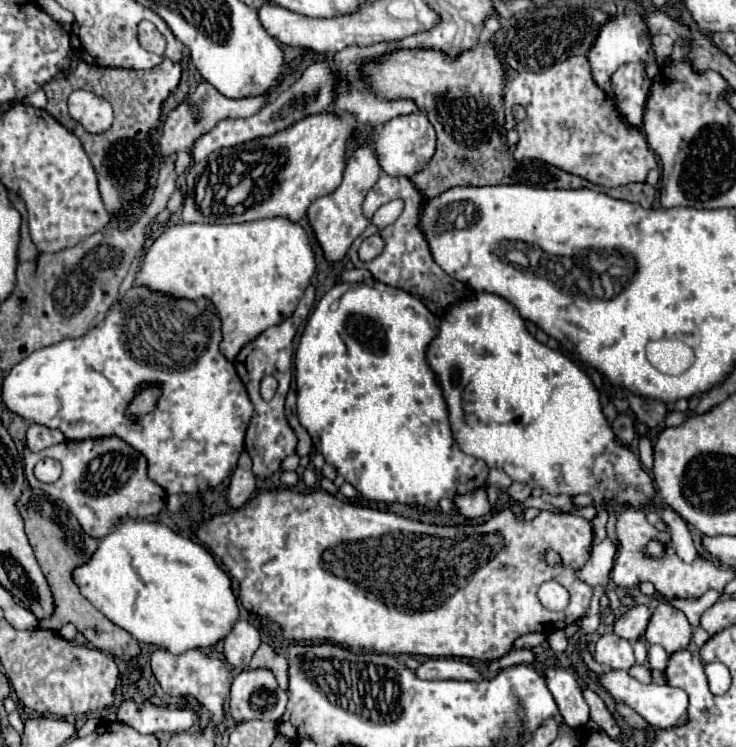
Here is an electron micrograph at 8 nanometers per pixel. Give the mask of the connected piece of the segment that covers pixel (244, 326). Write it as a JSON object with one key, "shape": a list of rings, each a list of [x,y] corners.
{"shape":[[[265,218],[245,224],[173,224],[145,250],[143,262],[135,276],[137,286],[161,292],[173,298],[197,300],[207,298],[215,304],[221,318],[221,354],[233,362],[239,350],[255,340],[263,330],[289,318],[303,296],[315,272],[315,258],[307,232],[285,218]]]}

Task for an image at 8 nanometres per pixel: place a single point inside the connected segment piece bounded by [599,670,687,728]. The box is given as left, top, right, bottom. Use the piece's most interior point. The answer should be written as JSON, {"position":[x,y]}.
{"position":[663,706]}

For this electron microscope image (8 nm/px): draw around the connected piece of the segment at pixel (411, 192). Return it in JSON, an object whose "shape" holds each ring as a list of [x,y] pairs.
{"shape":[[[383,174],[383,176],[377,180],[377,184],[369,190],[369,194],[367,194],[367,198],[365,198],[365,202],[363,202],[363,214],[365,214],[365,218],[373,218],[373,214],[375,214],[383,204],[387,204],[387,202],[391,202],[391,200],[395,200],[395,198],[403,198],[405,208],[403,208],[401,216],[399,216],[391,226],[387,226],[387,228],[381,232],[381,236],[385,238],[385,250],[383,250],[383,254],[377,256],[375,260],[371,260],[371,262],[365,262],[365,264],[357,258],[359,244],[361,244],[367,236],[379,232],[375,224],[369,224],[369,226],[365,228],[365,232],[351,244],[351,250],[349,250],[351,262],[353,262],[357,268],[359,268],[359,266],[361,266],[361,268],[367,268],[367,270],[373,274],[375,280],[379,280],[379,282],[383,282],[383,284],[389,284],[389,286],[395,286],[395,288],[401,288],[401,290],[407,290],[409,294],[421,298],[423,302],[431,304],[431,312],[433,312],[433,314],[441,316],[449,304],[457,302],[459,298],[471,296],[471,290],[469,290],[463,282],[459,282],[459,280],[447,276],[447,274],[435,264],[435,260],[433,260],[433,256],[431,256],[431,252],[429,252],[429,246],[427,246],[427,242],[425,242],[425,238],[423,238],[419,226],[417,226],[417,224],[419,224],[419,212],[421,212],[423,196],[419,194],[419,190],[415,190],[415,186],[411,184],[409,178],[395,178],[395,176]]]}

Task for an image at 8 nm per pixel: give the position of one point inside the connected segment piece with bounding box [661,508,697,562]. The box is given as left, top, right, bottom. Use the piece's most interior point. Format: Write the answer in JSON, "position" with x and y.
{"position":[684,546]}

